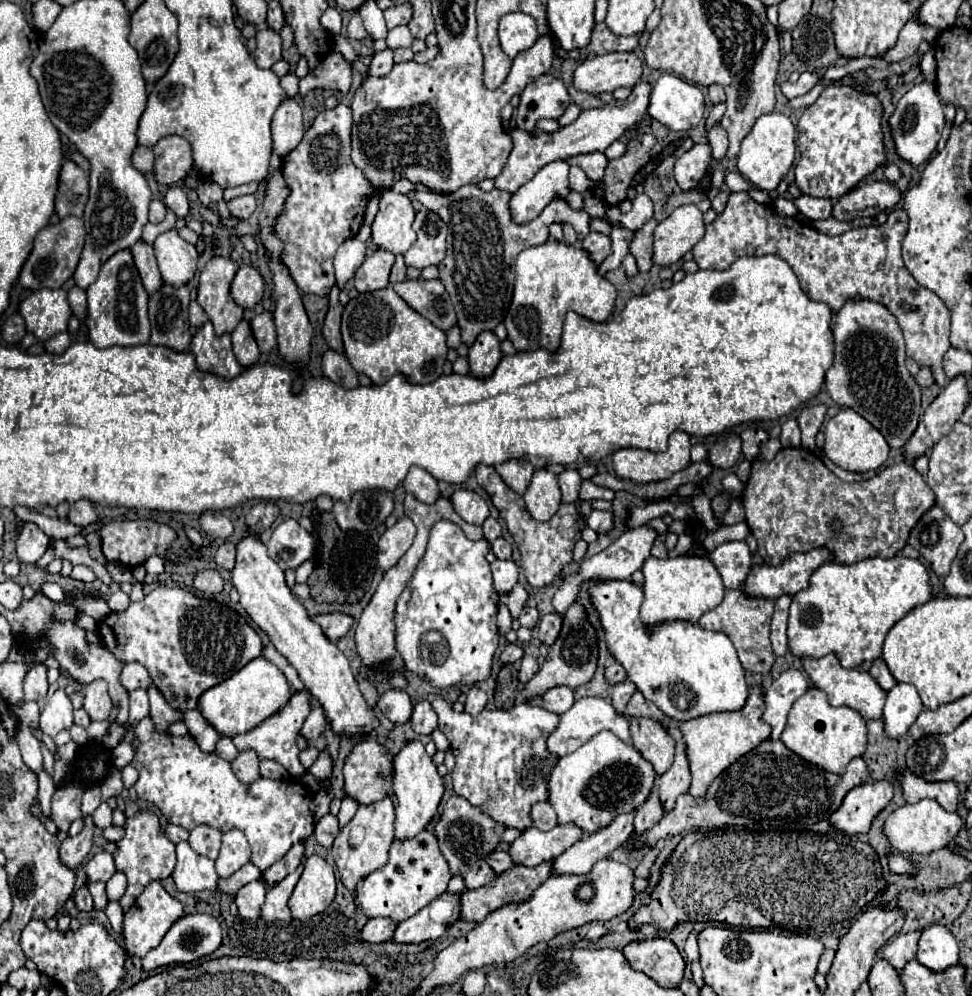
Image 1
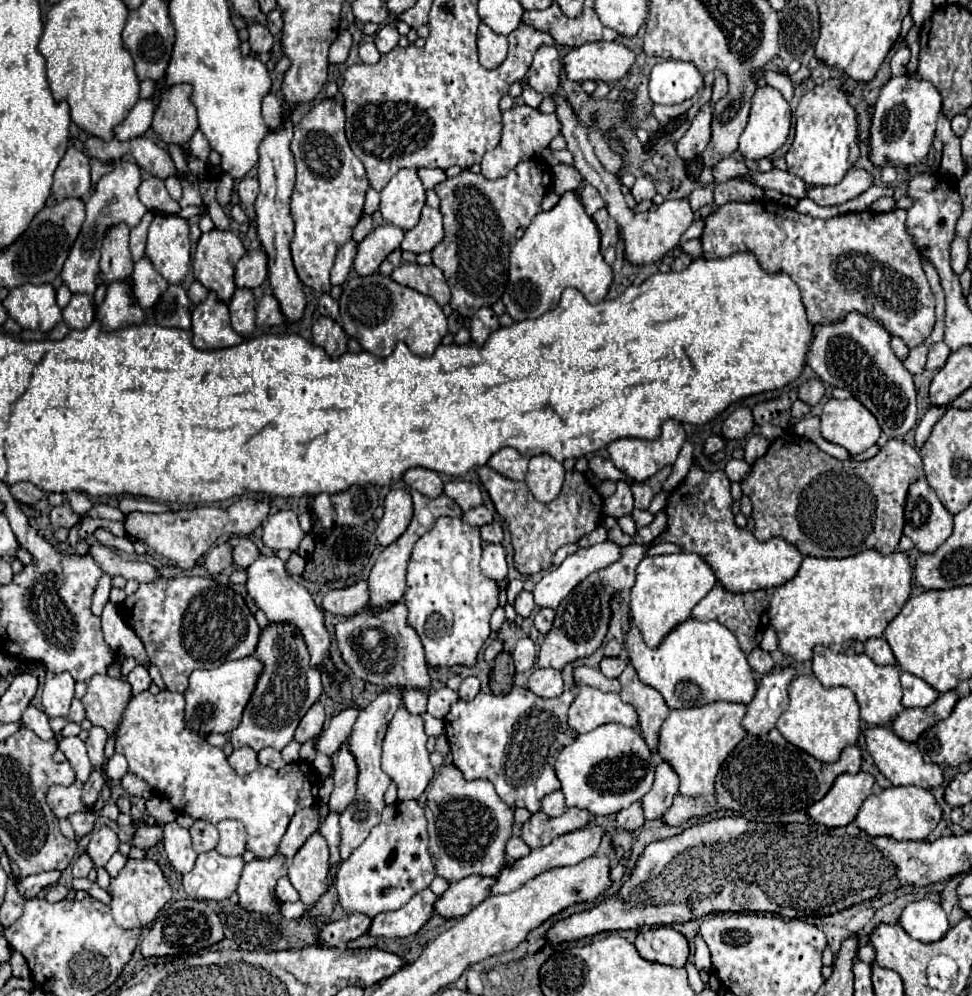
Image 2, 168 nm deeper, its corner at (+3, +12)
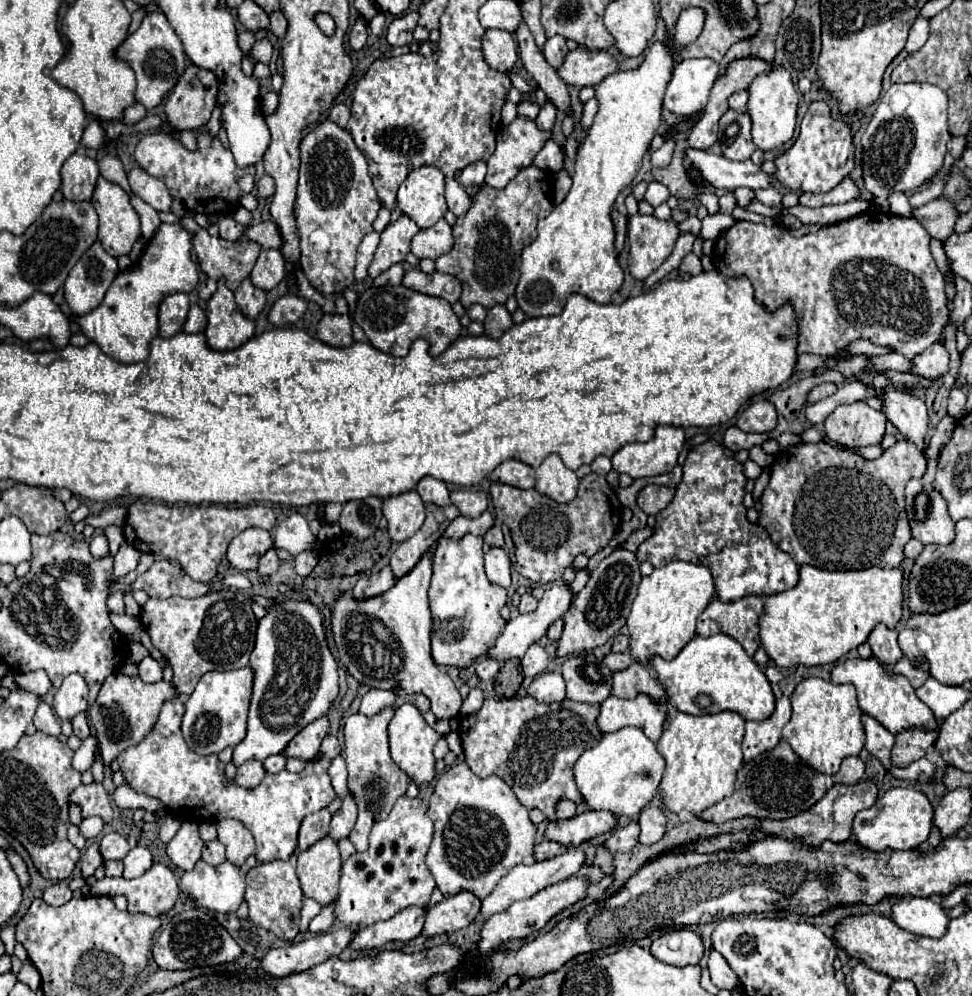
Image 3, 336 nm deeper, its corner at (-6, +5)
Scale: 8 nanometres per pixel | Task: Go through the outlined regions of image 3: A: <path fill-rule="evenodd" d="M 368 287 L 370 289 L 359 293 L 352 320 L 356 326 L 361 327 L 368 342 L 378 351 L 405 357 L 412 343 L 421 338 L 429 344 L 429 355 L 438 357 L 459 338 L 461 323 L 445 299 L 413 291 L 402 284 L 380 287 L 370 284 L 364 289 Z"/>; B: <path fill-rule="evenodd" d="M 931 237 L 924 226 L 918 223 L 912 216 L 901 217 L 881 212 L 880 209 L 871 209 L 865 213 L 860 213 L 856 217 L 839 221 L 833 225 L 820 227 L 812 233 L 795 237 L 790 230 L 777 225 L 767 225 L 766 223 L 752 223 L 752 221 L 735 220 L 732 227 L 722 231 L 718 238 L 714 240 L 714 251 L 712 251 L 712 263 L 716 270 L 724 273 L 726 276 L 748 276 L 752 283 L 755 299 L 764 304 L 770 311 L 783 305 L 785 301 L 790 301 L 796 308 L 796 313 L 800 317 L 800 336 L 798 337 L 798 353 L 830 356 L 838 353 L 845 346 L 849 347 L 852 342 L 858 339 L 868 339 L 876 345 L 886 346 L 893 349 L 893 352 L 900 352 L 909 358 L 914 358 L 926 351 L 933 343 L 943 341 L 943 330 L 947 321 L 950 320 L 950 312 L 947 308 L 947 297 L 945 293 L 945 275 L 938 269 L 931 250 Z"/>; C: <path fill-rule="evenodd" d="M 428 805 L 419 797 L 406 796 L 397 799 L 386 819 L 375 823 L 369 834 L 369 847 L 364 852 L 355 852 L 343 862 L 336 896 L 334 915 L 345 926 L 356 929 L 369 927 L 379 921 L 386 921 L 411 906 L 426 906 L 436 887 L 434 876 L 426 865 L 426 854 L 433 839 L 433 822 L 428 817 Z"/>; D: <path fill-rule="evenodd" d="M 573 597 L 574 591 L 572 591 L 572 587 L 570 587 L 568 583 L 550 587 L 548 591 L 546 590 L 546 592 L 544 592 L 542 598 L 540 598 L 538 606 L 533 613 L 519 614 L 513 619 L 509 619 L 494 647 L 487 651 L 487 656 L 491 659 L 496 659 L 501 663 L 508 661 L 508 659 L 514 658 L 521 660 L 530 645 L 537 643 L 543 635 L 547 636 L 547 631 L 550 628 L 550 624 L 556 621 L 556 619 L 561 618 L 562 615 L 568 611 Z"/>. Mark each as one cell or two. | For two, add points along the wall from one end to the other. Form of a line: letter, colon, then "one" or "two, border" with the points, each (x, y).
A: one
B: one
C: one
D: one

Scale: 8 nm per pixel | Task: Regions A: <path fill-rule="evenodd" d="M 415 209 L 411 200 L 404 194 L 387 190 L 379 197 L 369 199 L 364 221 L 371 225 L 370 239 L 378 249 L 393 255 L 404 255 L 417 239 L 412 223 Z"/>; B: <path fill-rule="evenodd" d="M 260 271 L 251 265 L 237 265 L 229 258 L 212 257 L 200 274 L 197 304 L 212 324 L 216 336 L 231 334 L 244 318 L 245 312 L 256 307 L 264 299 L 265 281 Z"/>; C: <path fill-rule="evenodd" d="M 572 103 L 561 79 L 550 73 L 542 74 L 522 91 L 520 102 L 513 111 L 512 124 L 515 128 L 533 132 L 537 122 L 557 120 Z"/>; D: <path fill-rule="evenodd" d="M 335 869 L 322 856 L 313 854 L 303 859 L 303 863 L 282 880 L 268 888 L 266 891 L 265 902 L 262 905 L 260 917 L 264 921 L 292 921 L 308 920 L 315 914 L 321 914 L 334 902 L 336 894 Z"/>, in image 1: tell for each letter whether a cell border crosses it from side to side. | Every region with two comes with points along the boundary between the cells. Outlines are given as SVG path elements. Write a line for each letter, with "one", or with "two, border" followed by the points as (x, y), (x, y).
A: two, border (379, 197), (378, 209), (371, 225)
B: two, border (239, 266), (230, 282), (229, 294), (245, 311)
C: one
D: two, border (303, 862), (303, 870), (288, 899), (288, 909), (293, 918)

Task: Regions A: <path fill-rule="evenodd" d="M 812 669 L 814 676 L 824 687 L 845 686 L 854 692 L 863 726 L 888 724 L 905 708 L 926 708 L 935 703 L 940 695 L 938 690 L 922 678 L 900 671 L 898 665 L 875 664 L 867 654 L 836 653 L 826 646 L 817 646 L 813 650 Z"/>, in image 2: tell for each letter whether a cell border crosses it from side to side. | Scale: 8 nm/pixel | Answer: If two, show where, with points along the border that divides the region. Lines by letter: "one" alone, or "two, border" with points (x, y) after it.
A: two, border (901, 671), (899, 675), (899, 683), (902, 690), (901, 702), (905, 707)

